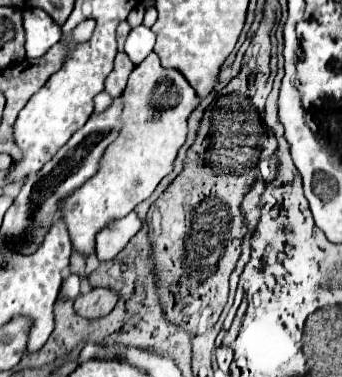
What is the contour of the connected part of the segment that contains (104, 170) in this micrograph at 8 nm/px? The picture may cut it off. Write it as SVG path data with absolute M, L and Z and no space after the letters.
M149 53L147 59L133 69L123 91L123 101L123 131L117 141L107 147L99 171L71 197L61 201L61 213L67 223L71 243L85 255L95 253L97 231L101 231L111 219L125 217L133 211L135 205L145 201L159 181L173 171L175 157L187 139L189 115L199 105L193 87L183 79L183 75L179 75L179 71L163 69L155 53Z

